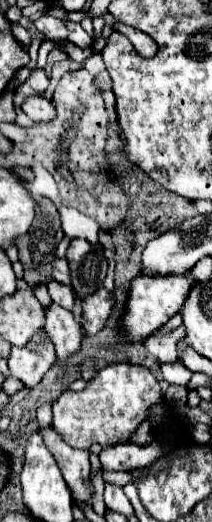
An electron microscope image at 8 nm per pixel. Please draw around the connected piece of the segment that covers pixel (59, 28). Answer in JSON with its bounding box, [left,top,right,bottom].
[34,16,68,40]

